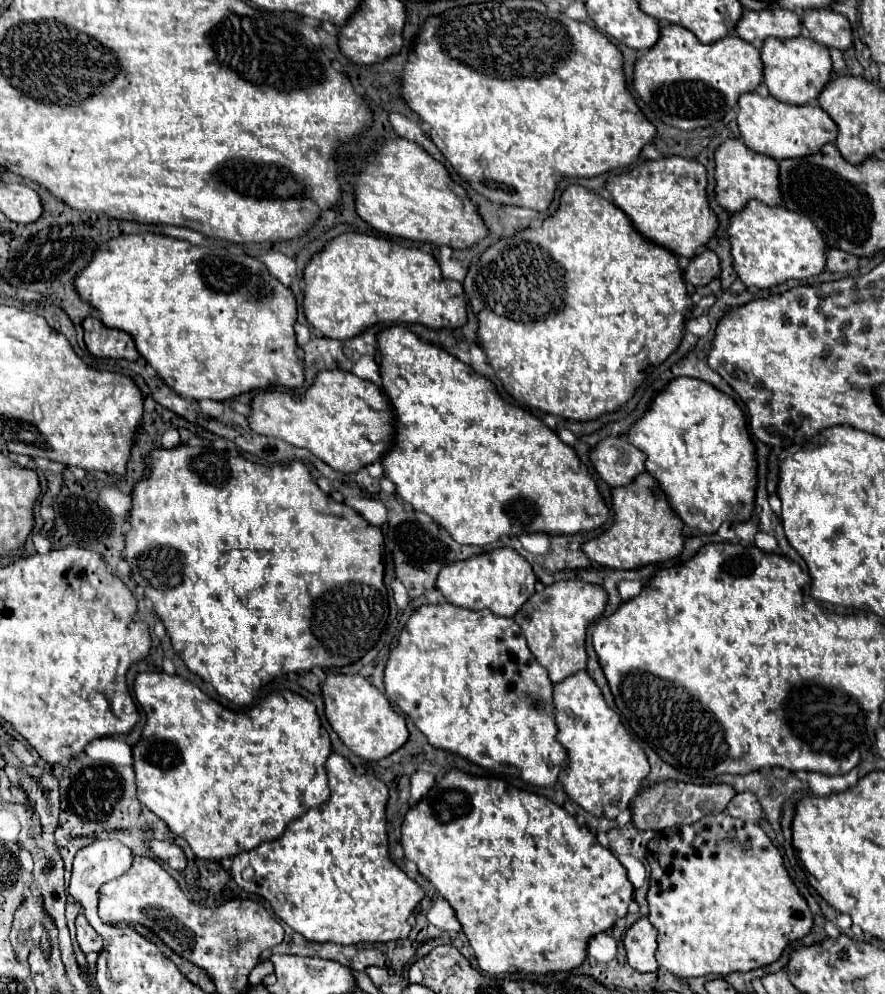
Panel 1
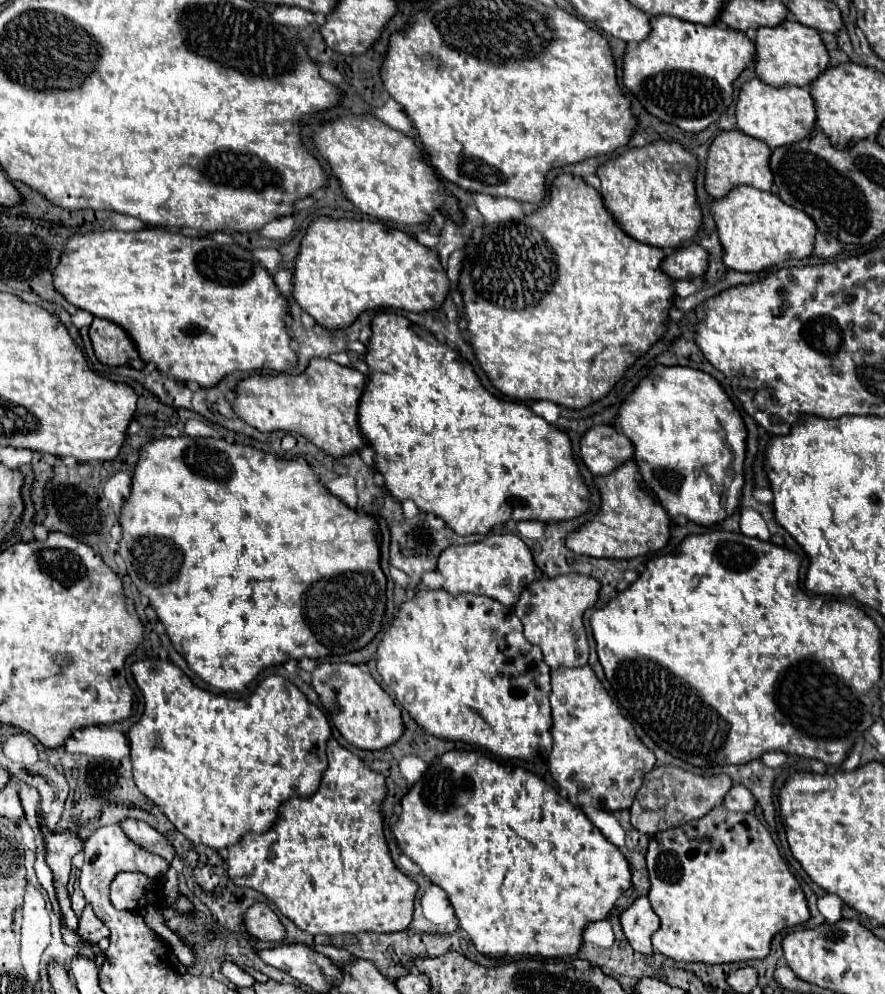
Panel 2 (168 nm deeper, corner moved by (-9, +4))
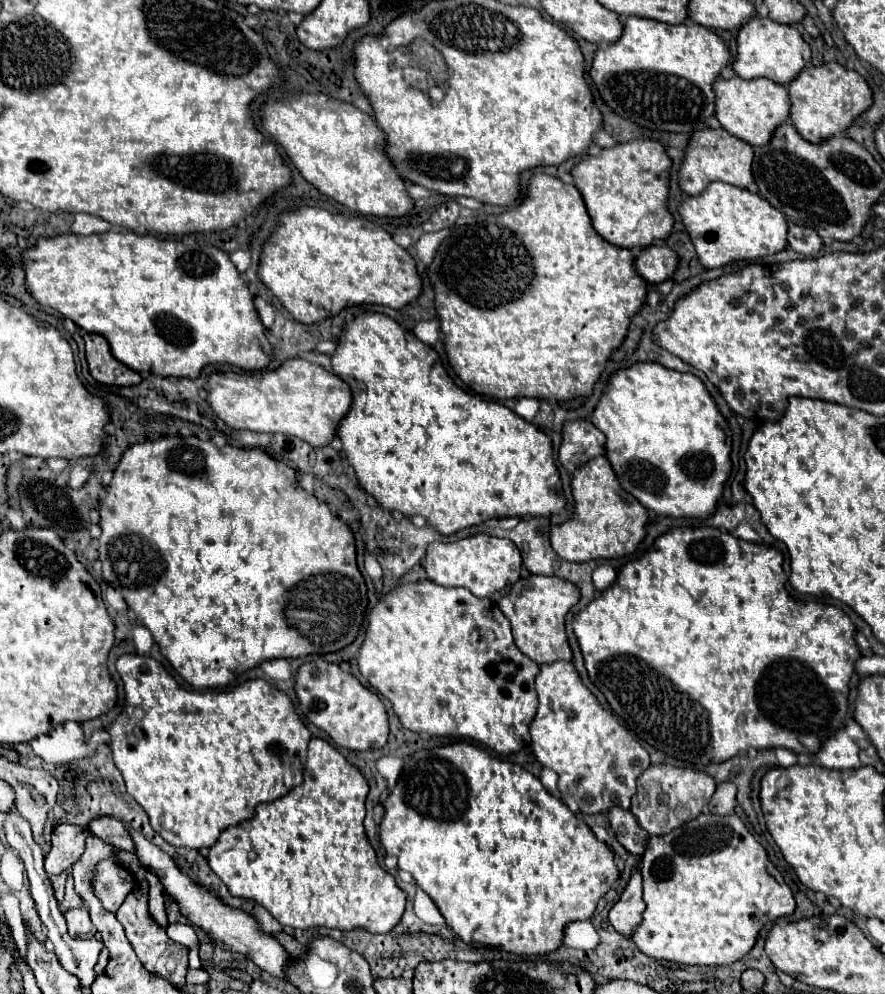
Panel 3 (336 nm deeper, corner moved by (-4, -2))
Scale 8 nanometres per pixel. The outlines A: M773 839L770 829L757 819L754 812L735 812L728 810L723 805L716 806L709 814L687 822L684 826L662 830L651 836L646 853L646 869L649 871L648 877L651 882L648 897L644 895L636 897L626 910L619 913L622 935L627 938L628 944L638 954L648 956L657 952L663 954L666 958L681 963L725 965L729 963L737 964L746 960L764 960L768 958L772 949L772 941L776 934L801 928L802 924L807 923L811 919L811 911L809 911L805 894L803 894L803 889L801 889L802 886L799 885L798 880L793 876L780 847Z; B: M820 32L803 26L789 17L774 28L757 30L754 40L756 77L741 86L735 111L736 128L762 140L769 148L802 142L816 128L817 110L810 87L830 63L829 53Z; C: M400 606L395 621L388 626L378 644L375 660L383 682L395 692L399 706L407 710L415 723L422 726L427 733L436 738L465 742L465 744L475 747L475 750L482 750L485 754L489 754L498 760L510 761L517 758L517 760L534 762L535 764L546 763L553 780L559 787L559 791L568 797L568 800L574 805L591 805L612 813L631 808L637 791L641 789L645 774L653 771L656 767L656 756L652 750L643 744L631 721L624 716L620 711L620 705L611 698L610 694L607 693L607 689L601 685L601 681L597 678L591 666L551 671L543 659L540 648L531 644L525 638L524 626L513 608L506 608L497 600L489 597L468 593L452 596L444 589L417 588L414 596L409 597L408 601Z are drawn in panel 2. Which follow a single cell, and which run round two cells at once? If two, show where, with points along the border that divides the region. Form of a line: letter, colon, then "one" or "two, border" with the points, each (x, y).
A: two, border (648, 897), (650, 906), (660, 921), (660, 925), (651, 936), (652, 949), (654, 951)
B: two, border (756, 77), (764, 83), (776, 87), (785, 85), (809, 87)
C: two, border (551, 671), (549, 673), (549, 705), (552, 718), (550, 728), (552, 742), (547, 763)

